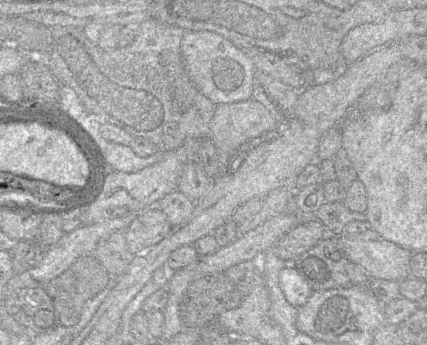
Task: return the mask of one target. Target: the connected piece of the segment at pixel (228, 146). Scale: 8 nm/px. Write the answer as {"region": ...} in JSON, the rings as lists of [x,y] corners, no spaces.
{"region":[[[254,99],[218,104],[209,125],[208,138],[214,143],[218,153],[220,173],[227,172],[227,165],[232,154],[249,138],[274,131],[278,120],[260,102]]]}

